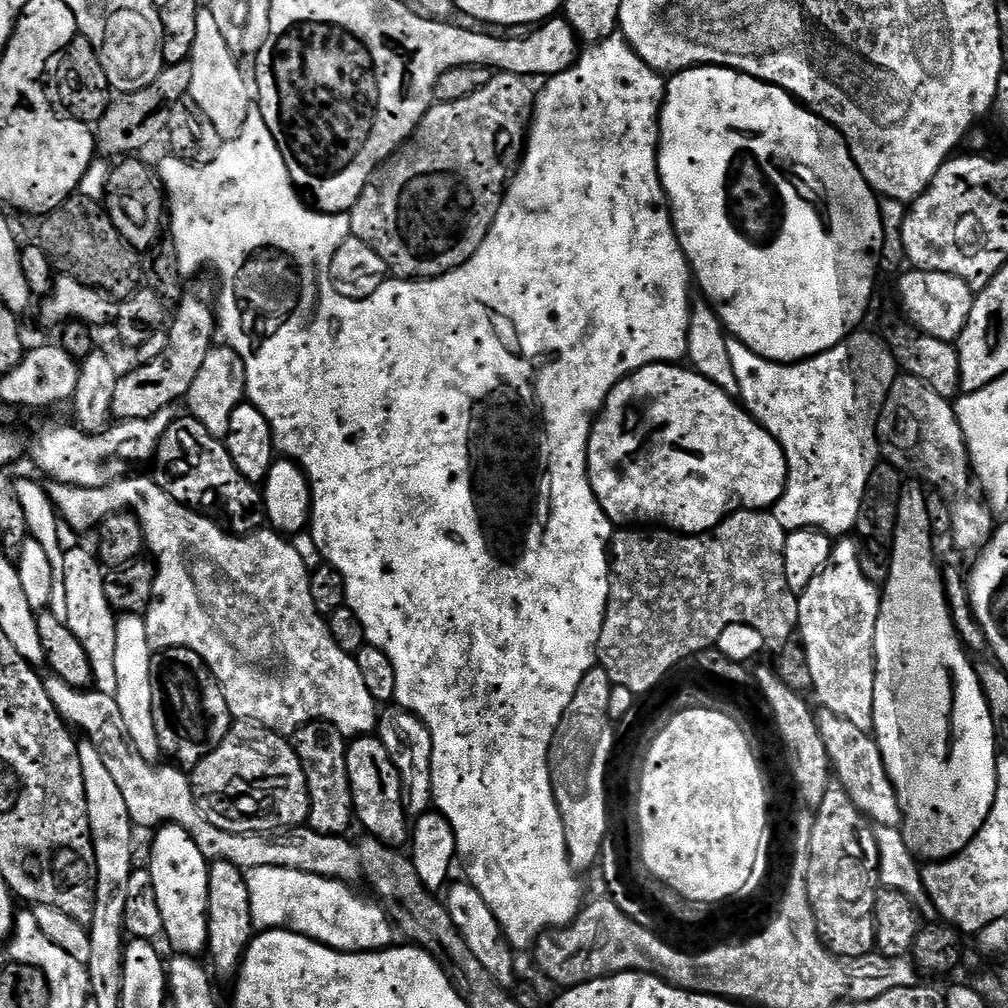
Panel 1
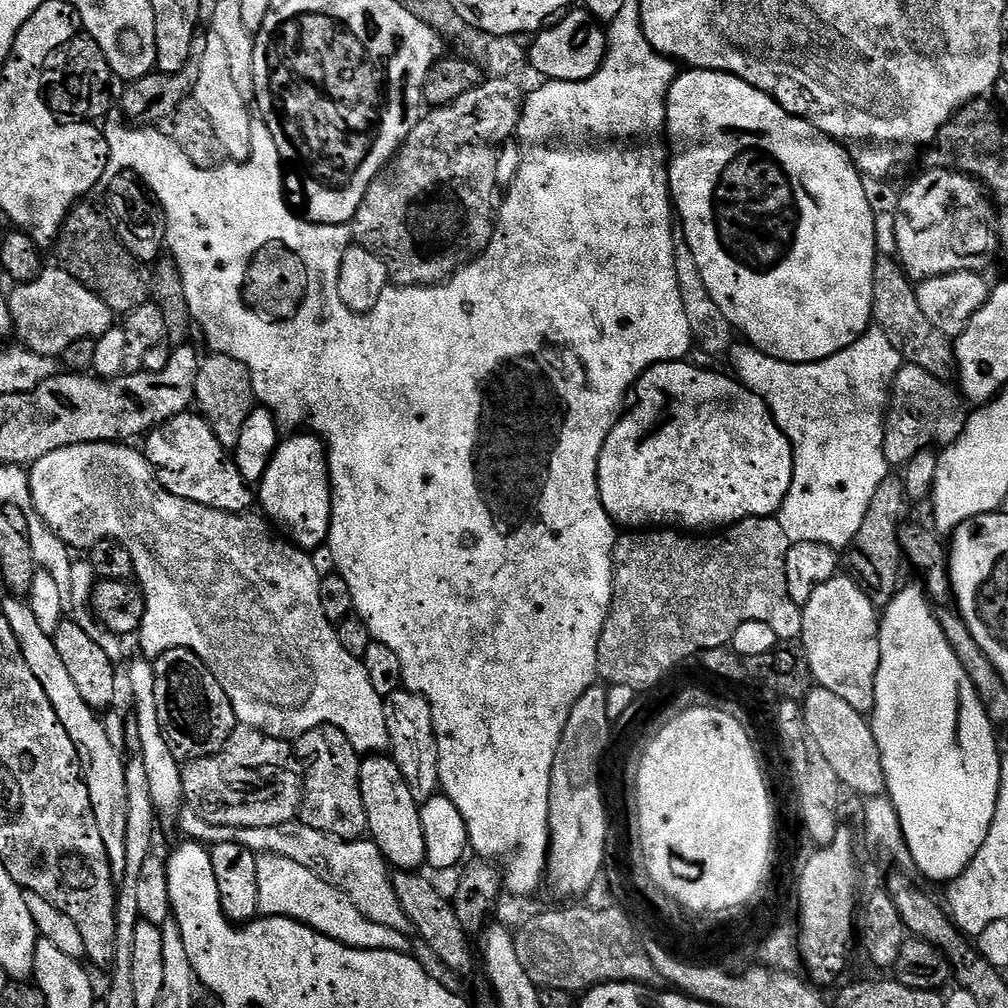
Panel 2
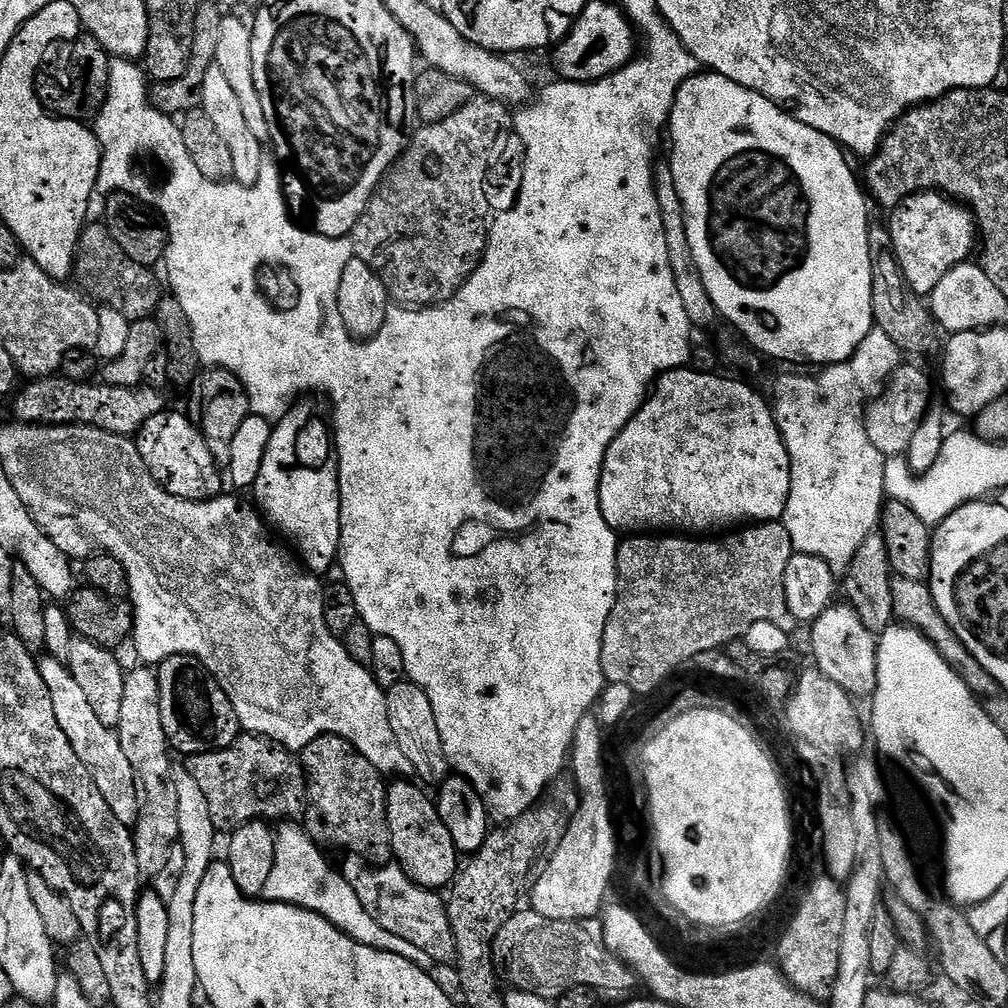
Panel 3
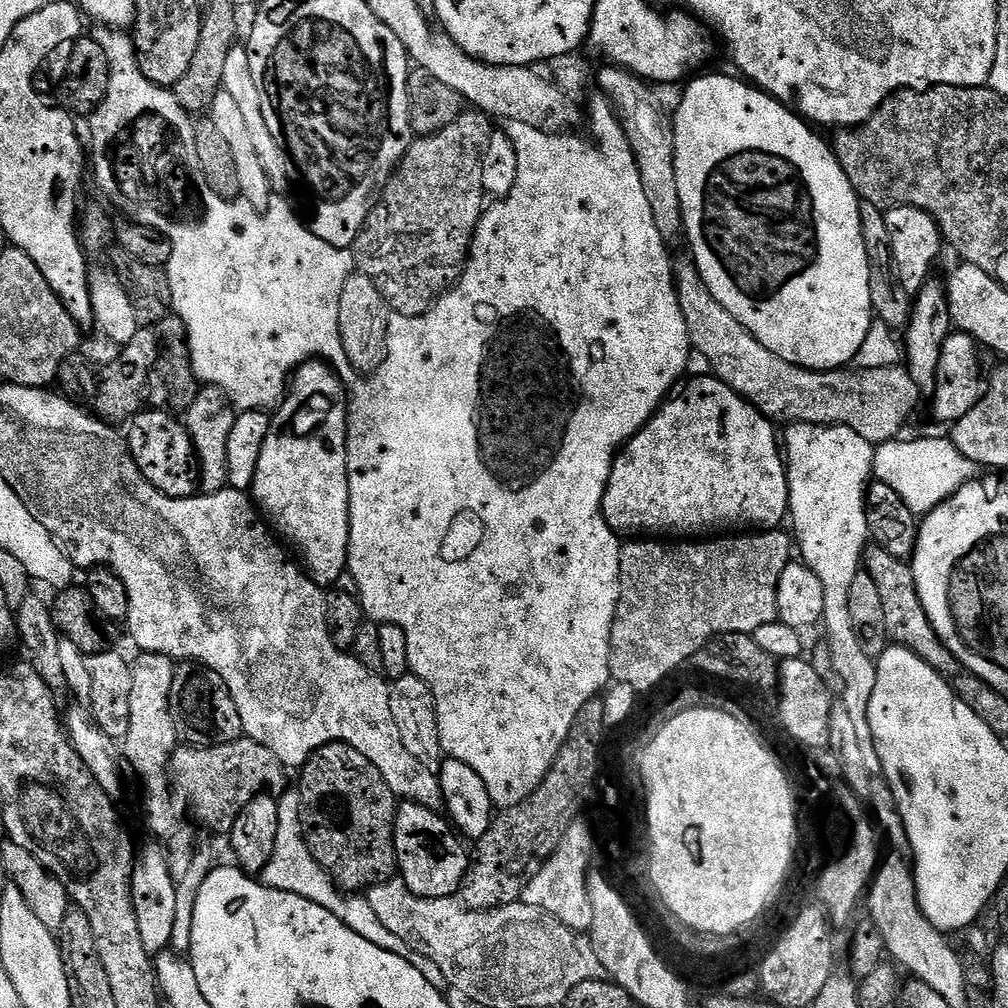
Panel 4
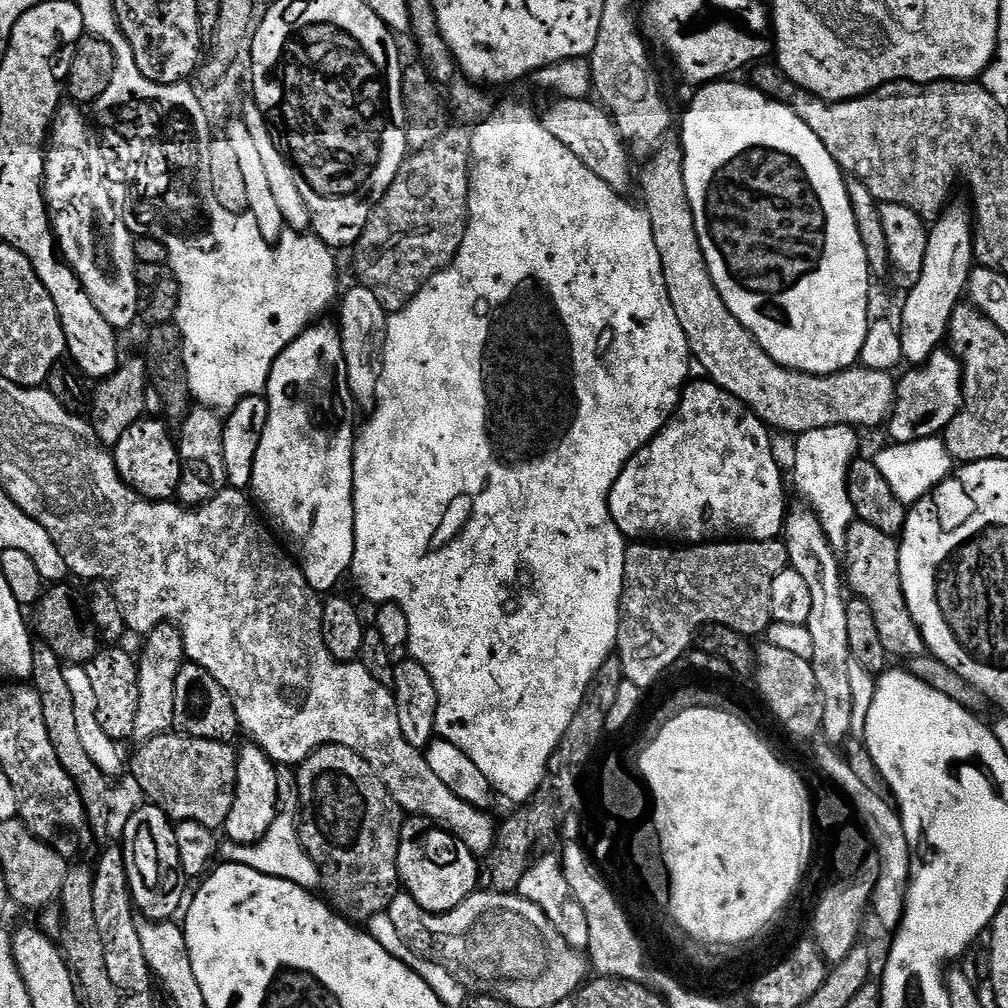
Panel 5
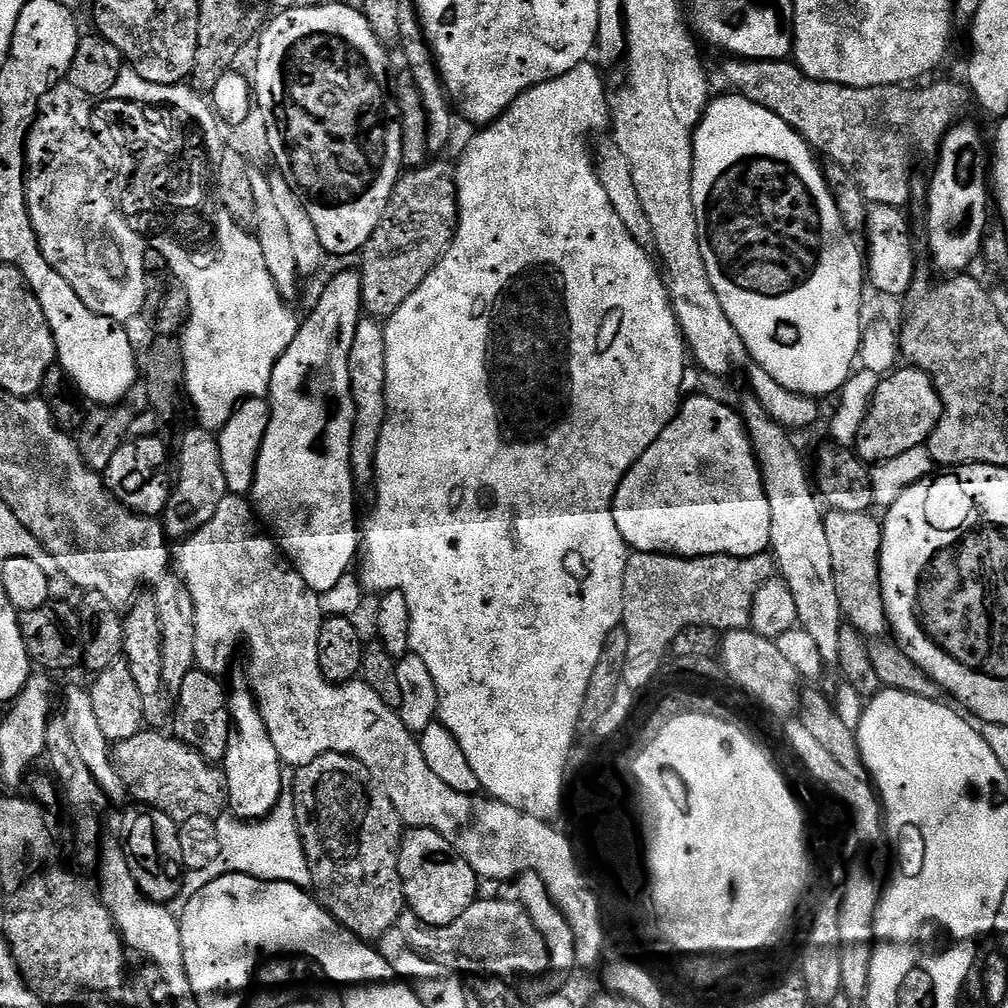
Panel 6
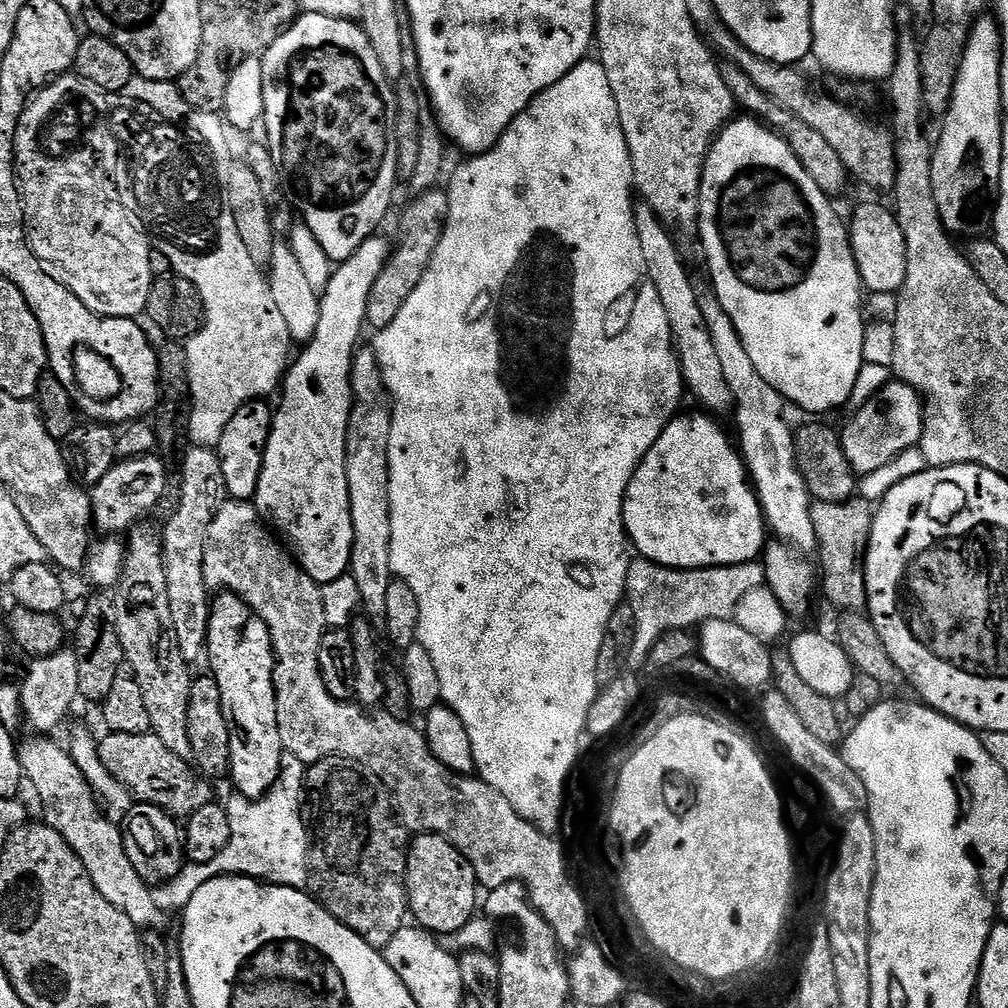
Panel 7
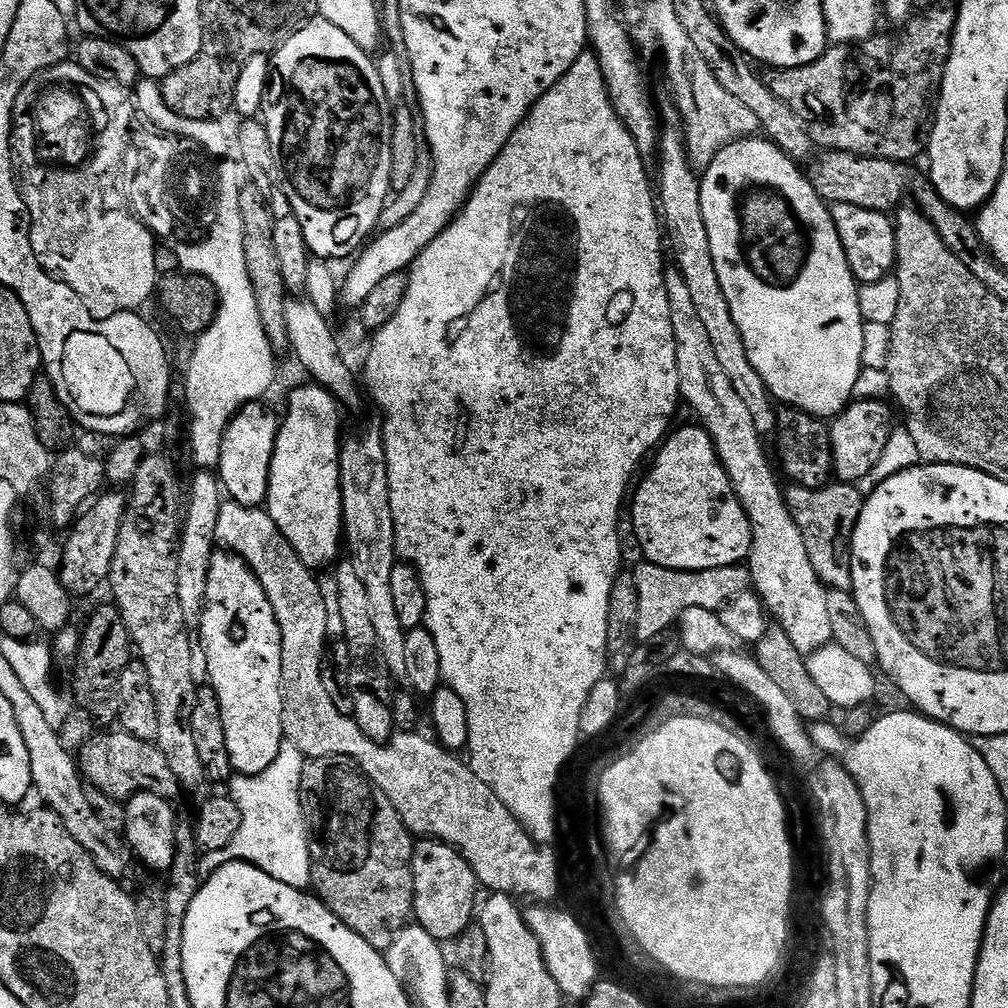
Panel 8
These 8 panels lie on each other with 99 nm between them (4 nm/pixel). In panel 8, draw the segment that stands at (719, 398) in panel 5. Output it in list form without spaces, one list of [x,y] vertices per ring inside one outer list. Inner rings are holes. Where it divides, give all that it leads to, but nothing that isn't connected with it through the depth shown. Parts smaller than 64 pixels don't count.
[[[678,428],[659,445],[652,469],[640,485],[635,485],[630,500],[632,528],[644,551],[643,559],[683,572],[743,565],[752,549],[750,518],[718,458],[714,442],[705,428]]]

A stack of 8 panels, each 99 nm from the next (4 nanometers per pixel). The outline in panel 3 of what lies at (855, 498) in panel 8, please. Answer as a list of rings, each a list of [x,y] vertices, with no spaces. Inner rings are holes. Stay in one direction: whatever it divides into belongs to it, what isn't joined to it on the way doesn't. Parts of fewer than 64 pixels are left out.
[[[896,576],[892,581],[892,593],[894,594],[894,617],[897,621],[918,629],[935,646],[938,654],[942,654],[942,658],[960,675],[962,682],[966,682],[966,686],[976,697],[991,698],[997,695],[996,679],[992,677],[990,670],[986,670],[986,666],[982,666],[982,662],[978,662],[978,658],[974,658],[974,654],[970,654],[970,650],[966,650],[962,638],[958,638],[958,634],[954,634],[950,622],[946,622],[946,618],[942,618],[942,614],[934,602],[931,587],[925,581]]]

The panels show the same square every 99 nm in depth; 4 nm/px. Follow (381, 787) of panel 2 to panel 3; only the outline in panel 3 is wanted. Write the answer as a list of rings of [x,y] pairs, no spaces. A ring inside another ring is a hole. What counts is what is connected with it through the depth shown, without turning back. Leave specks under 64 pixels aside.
[[[396,778],[386,788],[386,814],[392,839],[392,854],[395,863],[400,865],[400,869],[415,884],[433,890],[447,889],[458,871],[458,849],[450,838],[450,830],[446,830],[442,822],[437,801],[433,797],[431,800],[419,783],[416,785],[411,784],[412,782],[408,778]]]

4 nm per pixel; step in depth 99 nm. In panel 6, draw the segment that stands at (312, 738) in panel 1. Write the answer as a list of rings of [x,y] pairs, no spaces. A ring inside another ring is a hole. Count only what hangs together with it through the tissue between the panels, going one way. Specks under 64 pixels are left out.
[[[327,752],[314,762],[303,765],[299,769],[300,781],[296,784],[294,795],[296,798],[296,825],[300,828],[300,839],[304,841],[304,853],[308,859],[308,865],[312,871],[312,888],[315,899],[320,907],[332,913],[332,917],[338,921],[341,928],[352,933],[358,940],[365,942],[379,942],[391,928],[397,927],[400,923],[400,916],[406,910],[404,898],[404,883],[400,877],[400,842],[404,839],[406,825],[400,819],[398,810],[394,810],[394,802],[384,792],[384,785],[379,779],[364,765],[361,760],[355,760],[353,756],[343,756],[341,752]]]

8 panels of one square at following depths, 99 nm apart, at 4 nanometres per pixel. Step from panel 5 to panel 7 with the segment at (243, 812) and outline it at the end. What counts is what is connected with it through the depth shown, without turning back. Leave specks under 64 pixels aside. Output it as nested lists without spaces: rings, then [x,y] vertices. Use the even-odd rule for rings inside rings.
[[[221,591],[220,596],[211,601],[210,622],[208,623],[207,659],[212,659],[210,674],[222,690],[222,710],[230,730],[230,754],[232,771],[230,781],[237,793],[248,800],[260,800],[276,784],[286,755],[284,743],[278,730],[278,710],[276,709],[276,691],[274,690],[274,666],[276,655],[272,649],[272,639],[262,618],[253,612],[251,606],[241,596],[233,592]]]

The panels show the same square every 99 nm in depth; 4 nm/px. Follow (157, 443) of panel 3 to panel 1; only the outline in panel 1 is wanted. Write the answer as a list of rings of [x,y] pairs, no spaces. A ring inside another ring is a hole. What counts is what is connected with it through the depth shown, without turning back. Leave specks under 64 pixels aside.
[[[190,414],[181,415],[162,434],[154,457],[154,479],[178,502],[188,508],[211,514],[227,524],[236,534],[258,532],[265,527],[264,494],[257,485],[241,474],[230,458],[228,447],[221,437],[210,434],[202,422]]]

